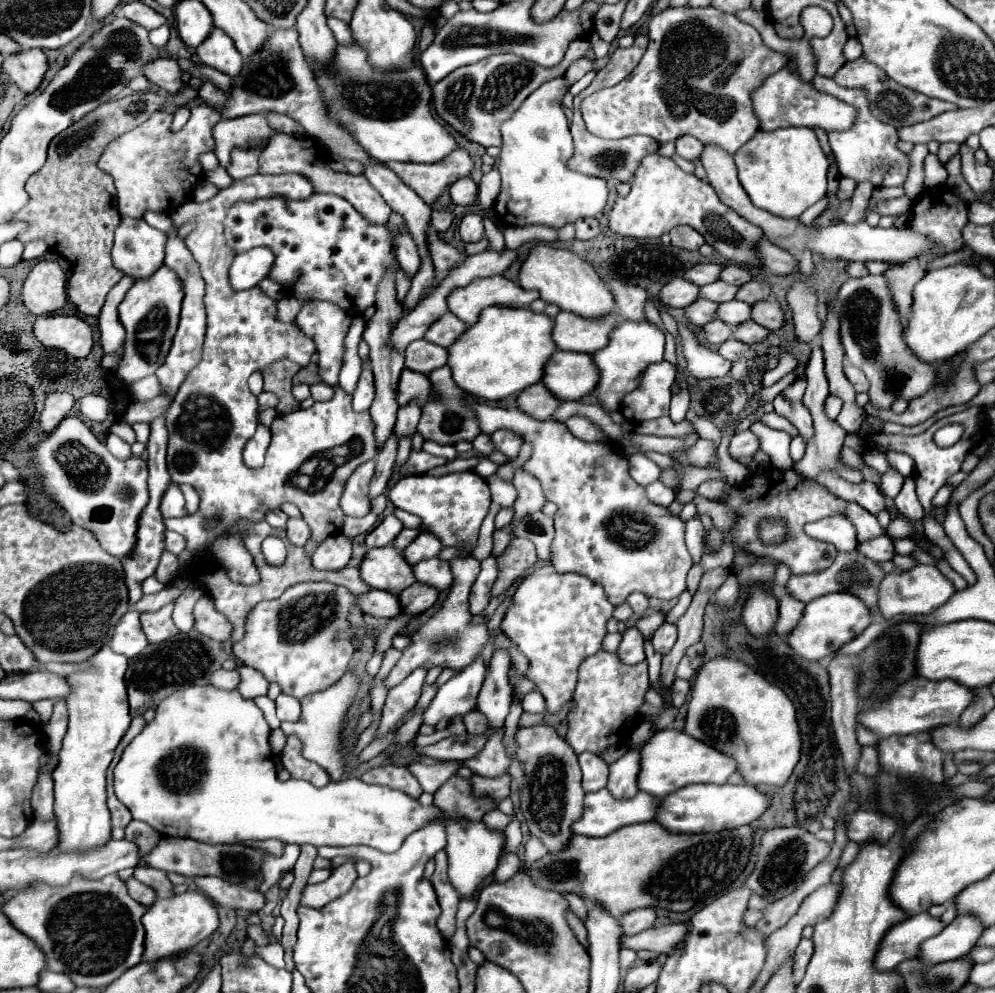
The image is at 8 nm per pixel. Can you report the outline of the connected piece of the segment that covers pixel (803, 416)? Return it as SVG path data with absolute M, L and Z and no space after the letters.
M780 395L772 401L774 403L774 411L782 417L786 417L800 433L800 437L808 443L812 439L812 415L808 413L808 409L804 407L802 401L784 401Z

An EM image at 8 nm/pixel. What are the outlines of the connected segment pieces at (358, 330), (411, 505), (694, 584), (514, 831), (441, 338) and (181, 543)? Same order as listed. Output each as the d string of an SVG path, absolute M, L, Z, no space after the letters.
M354 317L352 325L344 337L344 365L340 369L340 387L346 393L352 393L356 389L360 371L362 371L362 359L358 357L358 343L362 341L366 321L362 317Z
M474 471L450 473L442 477L432 475L410 475L396 483L396 487L388 493L394 507L400 507L412 515L422 519L420 531L436 535L444 547L456 547L458 557L470 557L476 543L484 517L490 511L490 489L486 479L476 475Z
M694 565L694 567L688 571L688 591L690 591L690 595L696 595L700 577L702 577L702 569L700 569L700 565Z
M512 819L512 823L504 829L506 831L506 843L508 843L508 851L516 853L520 843L522 843L522 833L520 833L520 823L518 819Z
M446 313L444 317L440 317L436 321L436 325L432 325L426 331L426 339L440 345L440 347L450 347L456 343L456 339L468 329L468 325L464 325L464 321L460 321L456 315Z
M166 531L166 551L174 553L174 555L180 555L186 547L186 541L182 535L174 533L174 531Z

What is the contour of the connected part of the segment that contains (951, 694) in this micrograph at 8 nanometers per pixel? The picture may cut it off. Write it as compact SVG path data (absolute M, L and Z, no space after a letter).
M916 675L910 681L902 683L900 689L896 689L894 695L882 705L878 705L876 709L864 709L864 713L858 715L858 721L880 737L922 733L922 731L932 731L942 725L956 725L964 709L974 699L976 699L976 691L966 685L960 685L958 681L952 681L952 679L930 681L926 677Z

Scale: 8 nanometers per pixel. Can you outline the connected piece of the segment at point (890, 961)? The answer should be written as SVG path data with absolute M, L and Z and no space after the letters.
M918 913L908 917L900 925L894 925L880 943L874 963L876 969L892 971L898 963L916 957L920 945L926 939L938 935L944 927L946 923L940 917L932 917L930 913Z

